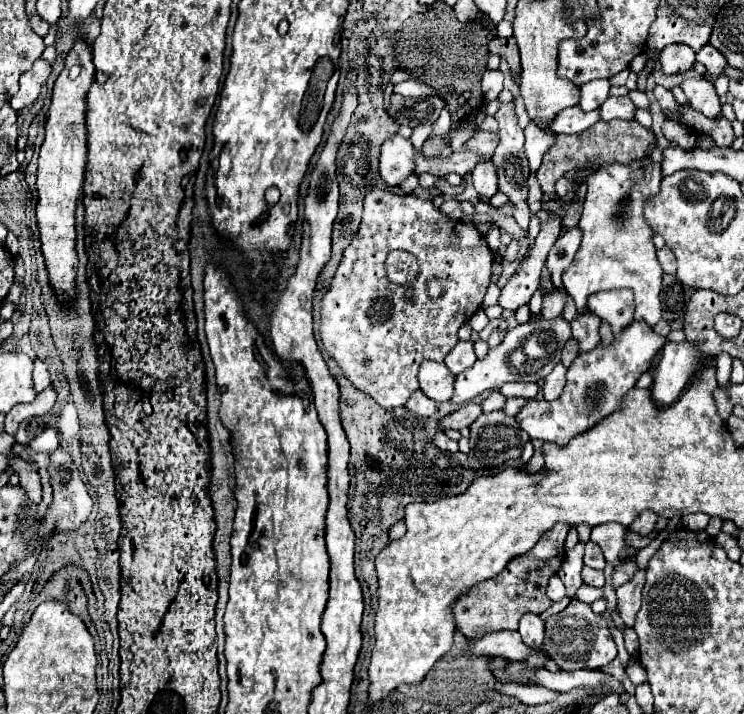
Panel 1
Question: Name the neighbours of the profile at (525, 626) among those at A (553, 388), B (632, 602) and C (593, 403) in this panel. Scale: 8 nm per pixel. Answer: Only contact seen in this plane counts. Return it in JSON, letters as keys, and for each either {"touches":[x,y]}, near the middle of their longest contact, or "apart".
{"A":"apart","B":"apart","C":"apart"}

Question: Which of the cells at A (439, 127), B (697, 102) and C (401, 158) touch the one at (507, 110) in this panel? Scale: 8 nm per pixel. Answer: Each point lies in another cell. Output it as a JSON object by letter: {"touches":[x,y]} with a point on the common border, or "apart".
{"A":"apart","B":"apart","C":"apart"}

